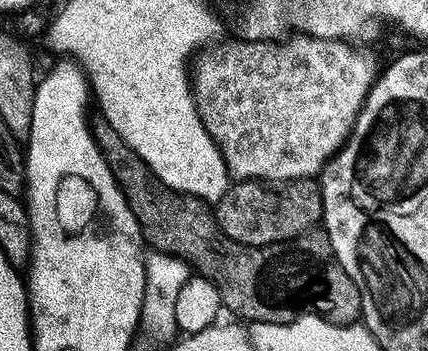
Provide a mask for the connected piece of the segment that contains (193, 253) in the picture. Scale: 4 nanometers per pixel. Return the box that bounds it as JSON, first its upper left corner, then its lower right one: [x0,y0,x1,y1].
[90,115,361,324]

